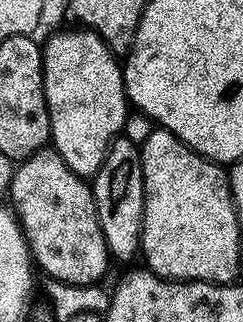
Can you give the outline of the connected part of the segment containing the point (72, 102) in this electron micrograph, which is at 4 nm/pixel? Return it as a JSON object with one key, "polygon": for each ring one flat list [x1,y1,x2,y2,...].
{"polygon":[[68,27,43,41,41,50,42,85,49,112,52,148,75,171,92,179,109,150,110,141,124,130,131,109,125,96,125,74,120,60,99,39,80,27]]}

